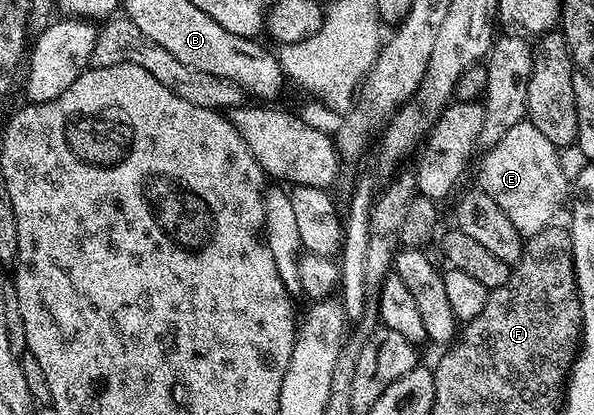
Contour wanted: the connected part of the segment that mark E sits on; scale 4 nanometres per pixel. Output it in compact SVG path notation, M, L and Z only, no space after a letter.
M530 122L519 123L510 129L504 137L490 150L483 152L484 160L480 163L479 190L486 192L494 201L498 201L498 209L510 217L510 225L518 229L521 236L527 237L546 229L560 211L560 206L565 206L566 196L570 191L570 179L564 176L564 167L560 164L561 152L548 140L539 129L534 129Z

